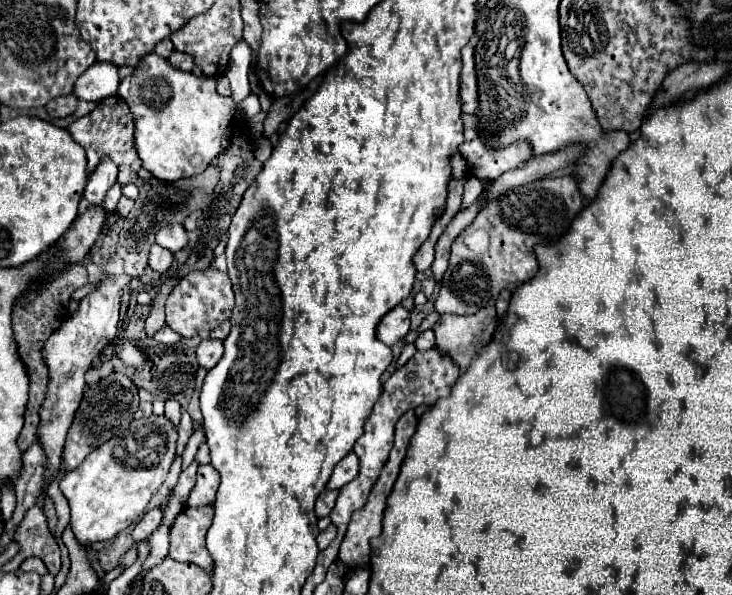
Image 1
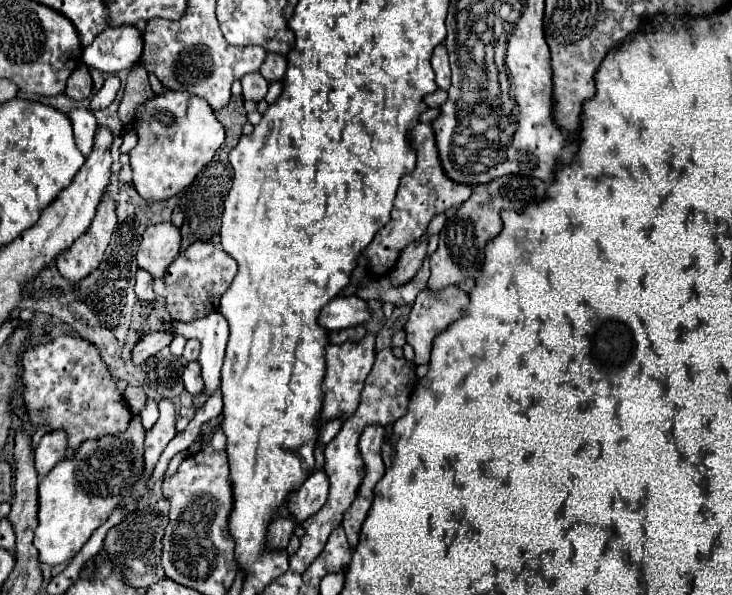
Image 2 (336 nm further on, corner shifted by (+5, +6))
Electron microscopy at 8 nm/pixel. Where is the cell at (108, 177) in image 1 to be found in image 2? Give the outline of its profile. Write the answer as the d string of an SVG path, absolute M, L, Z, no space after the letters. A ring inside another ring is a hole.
M74 108L70 114L68 114L72 126L74 126L74 138L76 138L76 146L78 150L88 156L90 150L92 150L92 142L94 142L94 134L96 134L96 118L90 110L86 108Z

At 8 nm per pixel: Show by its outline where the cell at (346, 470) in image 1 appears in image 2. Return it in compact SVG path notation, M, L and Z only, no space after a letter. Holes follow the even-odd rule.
M324 472L310 474L298 490L292 492L288 498L288 512L294 518L294 522L302 522L314 512L318 512L328 498L328 480Z

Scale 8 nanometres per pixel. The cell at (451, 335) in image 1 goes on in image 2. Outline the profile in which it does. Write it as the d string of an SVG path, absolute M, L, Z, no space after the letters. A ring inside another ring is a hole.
M456 286L454 288L444 288L442 292L430 292L430 288L424 288L414 306L412 306L412 312L408 316L408 322L404 326L406 330L406 342L414 348L414 360L416 360L416 366L424 368L428 366L430 362L430 348L432 348L432 340L444 332L452 322L456 322L460 316L462 316L462 310L464 306L468 304L468 296L466 292L458 290Z

